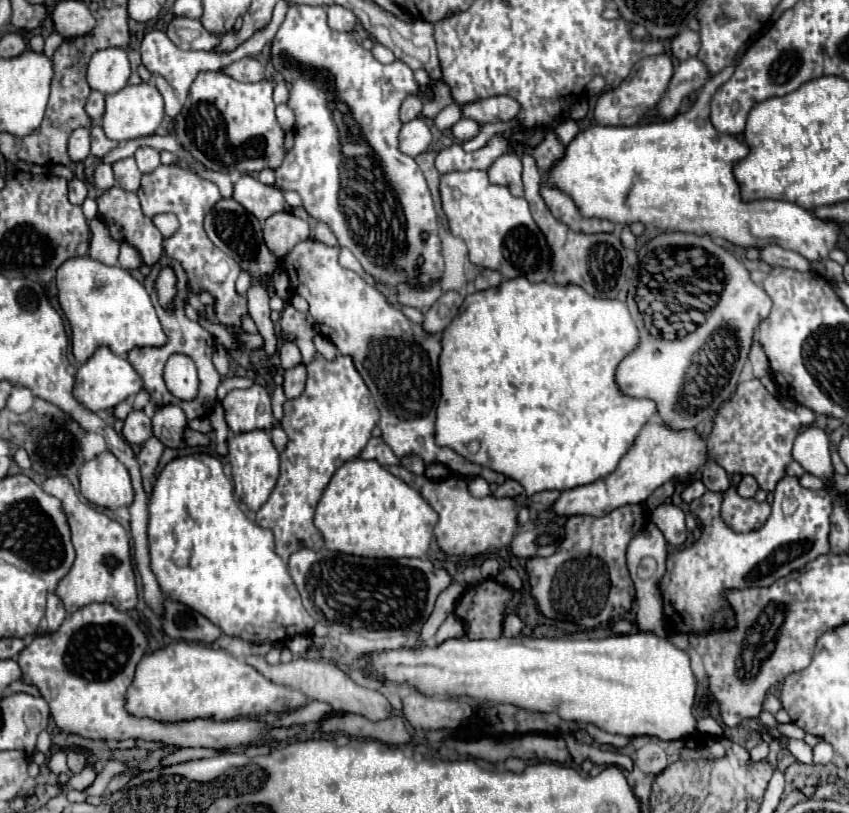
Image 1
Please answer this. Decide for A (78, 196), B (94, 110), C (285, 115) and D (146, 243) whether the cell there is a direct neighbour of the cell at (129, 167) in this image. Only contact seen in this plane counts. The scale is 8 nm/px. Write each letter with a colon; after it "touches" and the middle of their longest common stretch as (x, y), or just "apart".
A: apart
B: apart
C: apart
D: touches (124, 189)

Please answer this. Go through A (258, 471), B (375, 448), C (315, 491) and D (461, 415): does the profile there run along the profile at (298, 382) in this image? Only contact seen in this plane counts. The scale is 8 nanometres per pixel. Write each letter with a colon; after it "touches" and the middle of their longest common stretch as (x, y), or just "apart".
A: apart
B: apart
C: touches (304, 387)
D: apart

